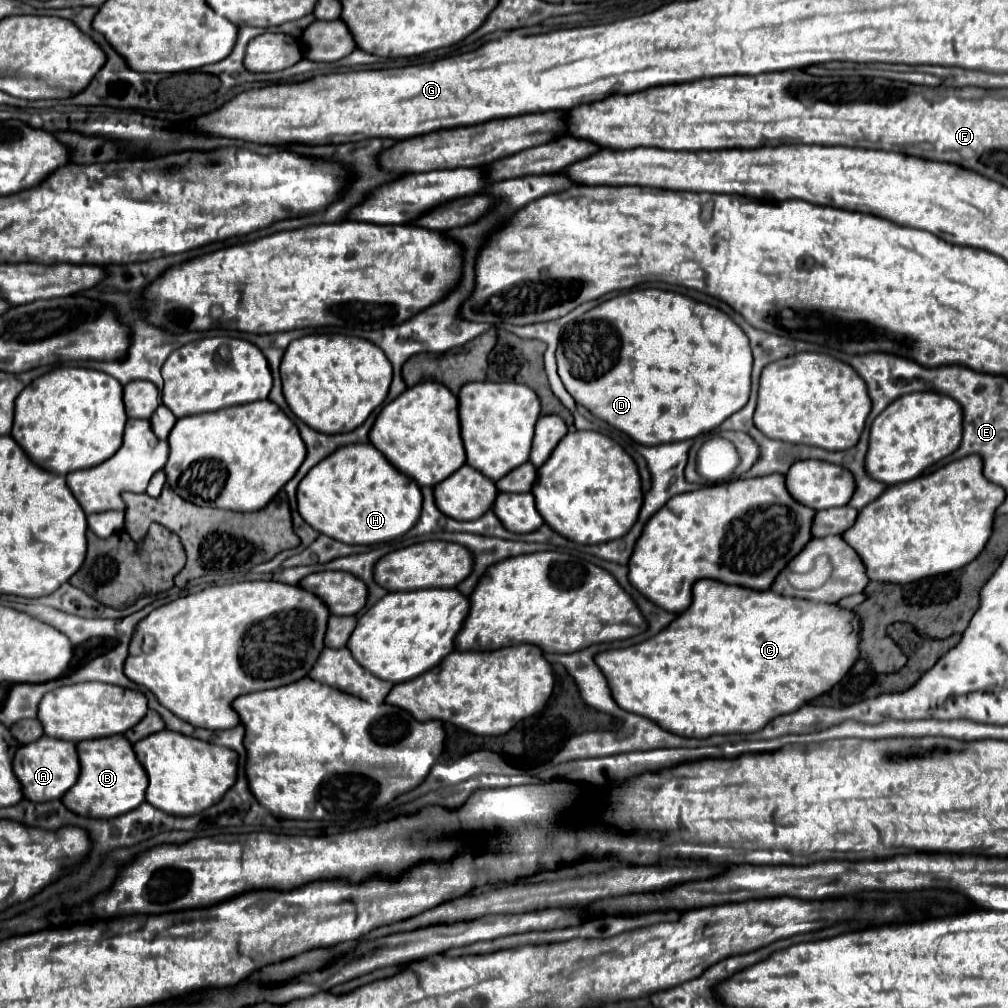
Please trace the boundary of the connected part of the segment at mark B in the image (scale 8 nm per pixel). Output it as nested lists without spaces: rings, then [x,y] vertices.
[[[124,734],[82,740],[78,744],[78,754],[82,770],[78,782],[62,796],[66,808],[94,818],[114,818],[138,808],[146,800],[148,776],[144,774],[144,766],[140,766],[132,744],[124,738]]]

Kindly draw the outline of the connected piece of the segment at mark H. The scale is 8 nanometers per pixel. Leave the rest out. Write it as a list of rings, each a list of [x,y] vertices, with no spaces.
[[[348,444],[316,464],[298,486],[298,512],[320,534],[348,544],[380,544],[406,534],[422,510],[422,492],[368,444]]]

